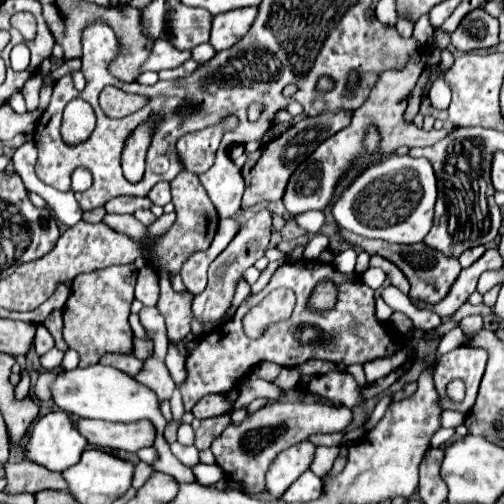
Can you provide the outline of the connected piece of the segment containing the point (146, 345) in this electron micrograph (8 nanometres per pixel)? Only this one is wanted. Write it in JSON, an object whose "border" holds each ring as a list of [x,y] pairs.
{"border":[[[134,338],[134,354],[140,360],[146,360],[152,356],[152,342],[146,342],[144,338]]]}

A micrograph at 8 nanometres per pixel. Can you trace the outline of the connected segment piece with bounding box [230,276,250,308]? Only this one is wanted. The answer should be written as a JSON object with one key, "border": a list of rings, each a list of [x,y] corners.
{"border":[[[240,276],[240,280],[238,280],[240,284],[236,284],[236,292],[234,292],[234,298],[232,298],[232,302],[230,302],[230,306],[232,308],[238,308],[248,296],[250,296],[250,284]]]}

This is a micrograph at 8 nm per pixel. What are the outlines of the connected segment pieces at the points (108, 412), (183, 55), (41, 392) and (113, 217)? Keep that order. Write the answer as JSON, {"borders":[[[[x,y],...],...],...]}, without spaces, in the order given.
{"borders":[[[[94,364],[88,368],[74,368],[60,372],[54,384],[50,386],[54,404],[76,418],[94,418],[94,420],[110,420],[110,422],[132,422],[132,420],[150,420],[158,432],[164,430],[166,420],[158,408],[156,394],[150,392],[150,388],[144,388],[142,384],[136,384],[132,376],[124,376],[124,372]]],[[[158,38],[152,46],[152,52],[148,56],[148,60],[140,66],[140,72],[160,72],[160,70],[166,70],[166,68],[176,68],[180,66],[184,60],[188,60],[188,52],[184,50],[176,50],[176,48],[170,48],[168,40],[166,38]]],[[[54,370],[54,372],[44,372],[44,374],[38,376],[38,382],[36,382],[36,394],[34,394],[34,398],[36,398],[38,402],[50,400],[50,396],[48,396],[48,384],[52,382],[52,376],[56,376],[56,370]]],[[[106,214],[104,224],[114,228],[116,232],[124,232],[124,234],[132,236],[134,240],[144,240],[144,236],[146,236],[146,228],[132,214],[124,214],[124,216],[122,214]]]]}

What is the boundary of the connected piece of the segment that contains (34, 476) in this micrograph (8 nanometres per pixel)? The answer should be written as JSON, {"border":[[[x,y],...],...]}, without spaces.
{"border":[[[18,462],[18,464],[6,464],[6,488],[4,494],[22,494],[22,492],[38,492],[44,488],[52,490],[66,490],[66,480],[62,474],[48,472],[44,468],[38,468],[36,464]]]}

